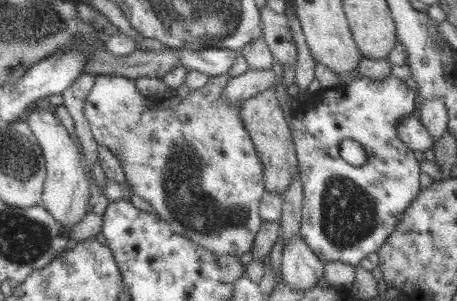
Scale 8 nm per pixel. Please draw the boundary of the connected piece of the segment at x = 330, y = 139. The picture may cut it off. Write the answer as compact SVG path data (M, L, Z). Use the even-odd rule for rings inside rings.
M390 75L381 81L357 76L349 83L330 89L320 87L291 110L288 127L298 160L303 195L298 235L322 263L339 260L343 264L359 266L362 258L378 252L402 217L404 208L419 194L419 162L413 157L413 150L397 138L394 129L400 118L413 113L415 96L415 90ZM343 139L354 140L363 146L367 160L362 167L349 166L339 156L339 142Z

